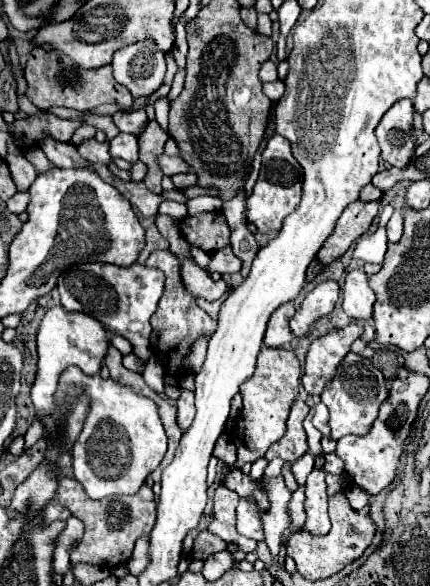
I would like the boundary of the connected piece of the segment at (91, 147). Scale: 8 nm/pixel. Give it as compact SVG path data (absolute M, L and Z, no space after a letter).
M95 139L82 142L77 150L79 154L92 163L107 163L110 161L107 143L99 143Z

